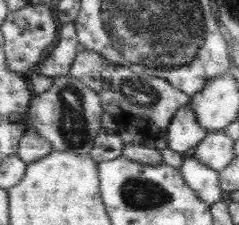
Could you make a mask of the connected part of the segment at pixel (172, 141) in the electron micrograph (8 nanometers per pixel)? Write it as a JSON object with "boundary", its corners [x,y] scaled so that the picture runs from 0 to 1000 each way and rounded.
{"boundary":[[[774,462],[724,511],[690,609],[699,658],[774,689],[782,667],[816,658],[862,604],[866,578],[824,542],[799,471]]]}

